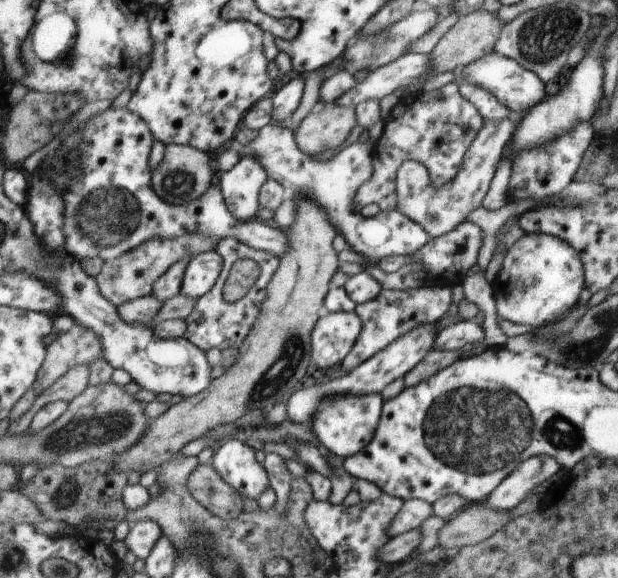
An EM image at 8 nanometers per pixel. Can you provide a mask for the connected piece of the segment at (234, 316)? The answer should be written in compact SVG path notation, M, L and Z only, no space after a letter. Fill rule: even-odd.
M229 236L217 238L215 246L215 250L223 260L221 274L213 288L197 299L193 312L187 318L184 318L185 322L187 322L187 328L183 333L183 337L203 352L211 350L211 348L219 348L221 351L241 348L243 341L247 338L249 331L255 324L255 320L257 320L257 315L260 314L260 306L265 300L267 285L271 282L271 278L273 278L273 274L279 268L280 263L276 254L269 251L255 250L255 248L239 242L237 238L229 238ZM239 258L251 258L257 261L260 266L260 276L243 298L237 302L227 302L223 298L223 285L229 274L231 264L239 260Z

